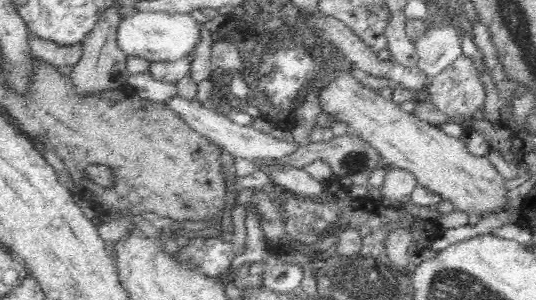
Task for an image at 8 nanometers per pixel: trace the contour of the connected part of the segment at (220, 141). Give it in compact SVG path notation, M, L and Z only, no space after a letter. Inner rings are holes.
M178 94L170 103L166 104L168 109L172 110L180 118L184 118L186 123L201 136L212 140L220 147L225 155L238 156L238 158L246 158L246 160L256 162L258 160L277 160L279 158L292 155L300 148L308 146L311 143L304 143L300 146L298 143L286 142L286 140L278 140L273 138L265 127L253 128L252 126L239 126L234 123L226 115L222 115L207 109L196 98L194 100L184 99Z

